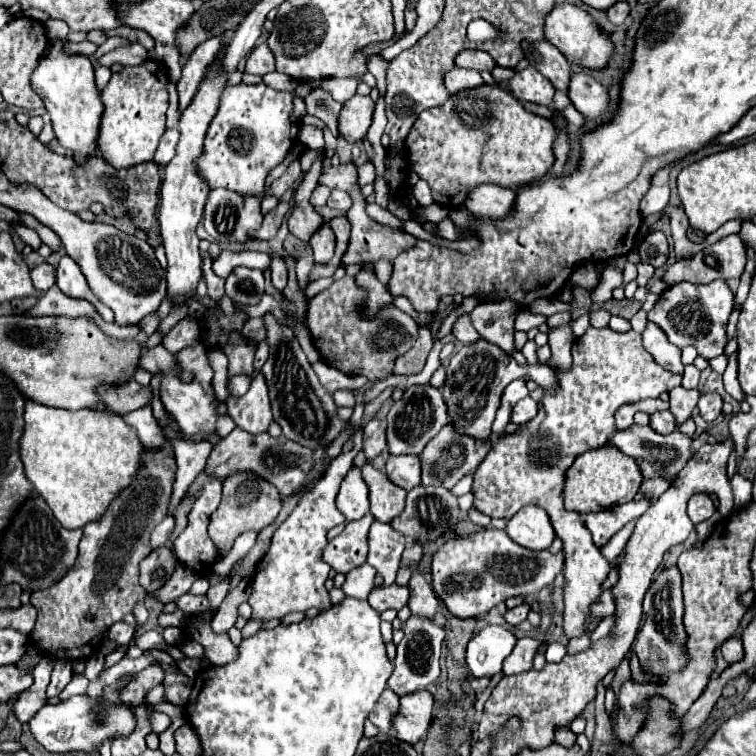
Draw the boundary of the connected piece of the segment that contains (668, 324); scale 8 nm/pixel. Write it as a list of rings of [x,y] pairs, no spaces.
[[[682,281],[678,285],[668,287],[652,311],[648,313],[648,321],[656,323],[668,337],[670,343],[676,347],[696,347],[698,355],[704,359],[714,359],[724,353],[726,345],[726,323],[736,305],[734,293],[730,291],[726,281],[712,281],[708,285],[694,285],[688,281]]]

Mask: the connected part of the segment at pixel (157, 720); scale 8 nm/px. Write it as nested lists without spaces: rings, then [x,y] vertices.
[[[150,709],[150,719],[152,719],[152,723],[154,723],[154,733],[162,733],[162,731],[166,731],[168,727],[170,727],[170,717],[166,715],[166,713],[154,713],[152,709]]]

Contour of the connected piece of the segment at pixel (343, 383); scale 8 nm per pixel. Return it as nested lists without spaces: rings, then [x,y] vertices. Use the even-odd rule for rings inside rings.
[[[316,361],[314,363],[314,371],[316,375],[320,377],[320,383],[328,389],[328,391],[336,391],[336,389],[360,389],[368,383],[366,377],[350,377],[350,375],[344,375],[342,371],[336,371],[334,367],[322,363],[322,361]]]

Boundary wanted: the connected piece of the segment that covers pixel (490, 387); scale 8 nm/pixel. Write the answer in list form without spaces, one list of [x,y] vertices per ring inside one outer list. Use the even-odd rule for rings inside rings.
[[[476,341],[470,345],[464,345],[460,351],[456,351],[446,367],[446,383],[442,389],[442,397],[448,407],[450,423],[454,425],[454,431],[468,435],[472,439],[486,441],[492,433],[492,421],[496,415],[496,409],[500,407],[500,395],[504,387],[514,379],[532,379],[545,389],[556,387],[556,375],[552,375],[547,364],[518,365],[506,351],[496,347],[490,341]]]

